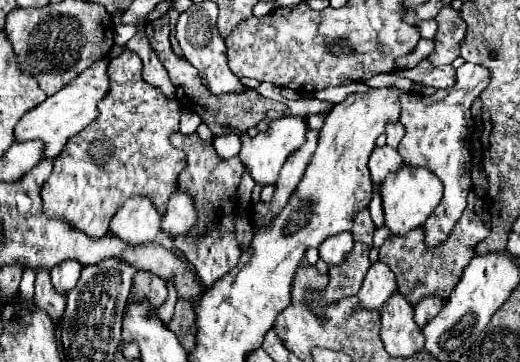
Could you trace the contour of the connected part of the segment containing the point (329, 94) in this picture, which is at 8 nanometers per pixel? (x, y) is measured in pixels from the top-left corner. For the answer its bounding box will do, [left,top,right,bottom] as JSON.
[312,82,370,104]

